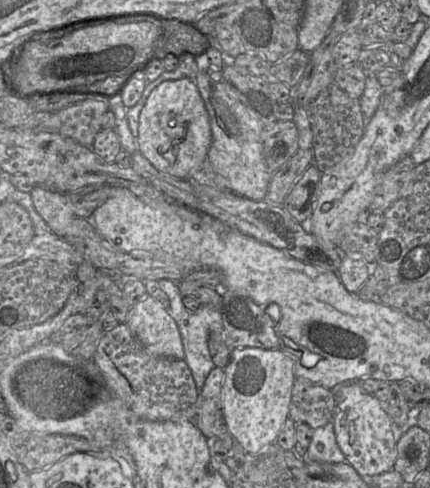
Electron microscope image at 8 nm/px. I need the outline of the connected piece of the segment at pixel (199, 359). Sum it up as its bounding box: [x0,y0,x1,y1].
[157,279,223,392]

